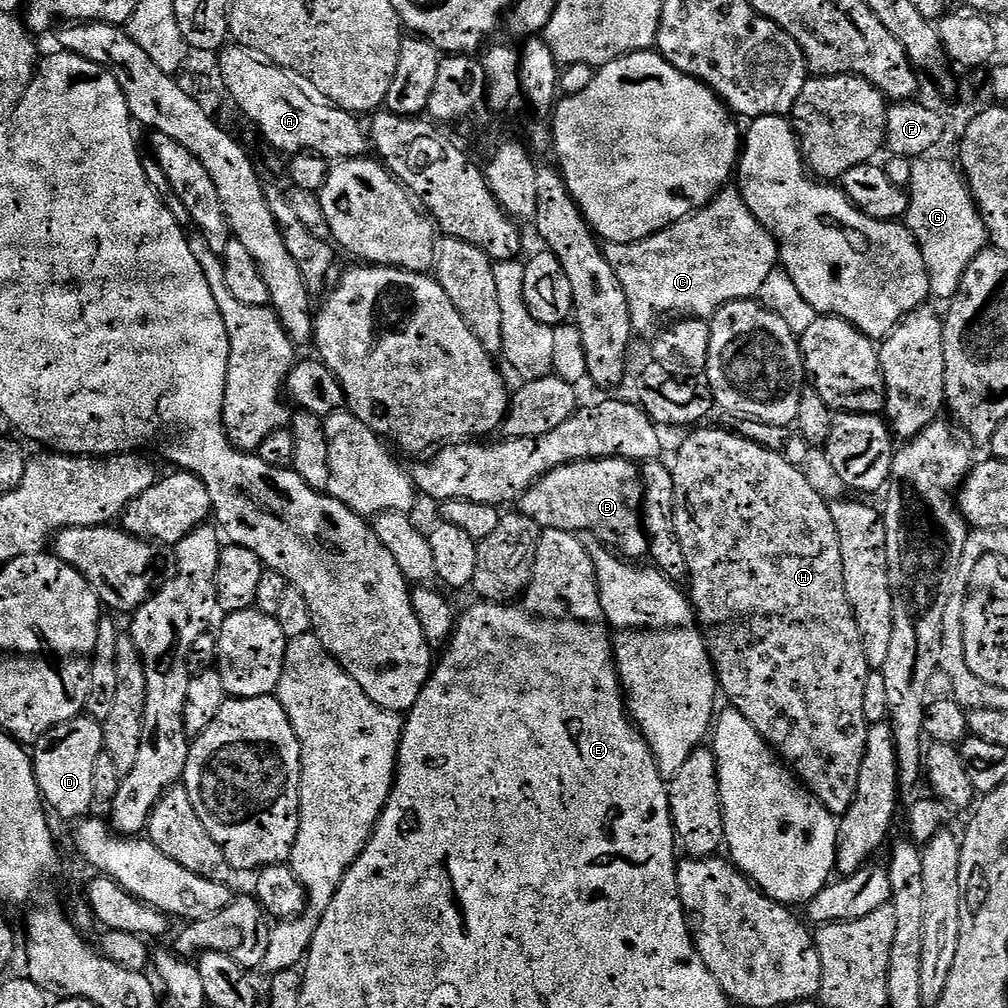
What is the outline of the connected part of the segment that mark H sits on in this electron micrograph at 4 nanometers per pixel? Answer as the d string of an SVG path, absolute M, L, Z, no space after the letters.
M708 426L697 427L693 431L697 432L681 446L680 453L676 456L676 464L671 465L671 470L676 483L677 497L682 501L682 506L676 510L676 533L688 563L688 580L690 585L692 584L690 603L699 627L706 630L708 655L712 657L719 691L728 695L727 703L737 708L752 723L754 730L758 730L761 738L772 745L800 783L812 795L818 797L828 812L839 818L848 813L854 802L854 794L858 790L858 774L862 770L862 758L866 754L870 727L866 718L866 682L870 669L866 662L864 643L846 594L842 550L832 509L829 501L824 501L816 493L815 486L803 476L805 473L786 462L786 458L742 438L727 427L704 427Z

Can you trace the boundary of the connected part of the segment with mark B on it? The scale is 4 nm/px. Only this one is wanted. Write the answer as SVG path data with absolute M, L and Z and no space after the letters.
M619 458L606 460L579 460L566 466L558 466L550 470L530 490L526 490L518 501L518 511L526 518L538 522L543 530L553 528L554 530L566 530L577 534L592 532L588 534L600 534L596 532L609 532L612 535L611 547L621 557L632 562L643 561L648 553L648 535L644 533L642 523L642 497L644 485L638 475L638 468L633 461Z

